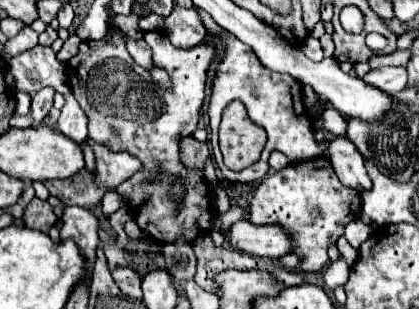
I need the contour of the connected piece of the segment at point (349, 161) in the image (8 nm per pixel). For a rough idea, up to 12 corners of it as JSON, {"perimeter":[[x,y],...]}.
{"perimeter":[[346,137],[330,141],[330,163],[342,185],[372,189],[364,159]]}

